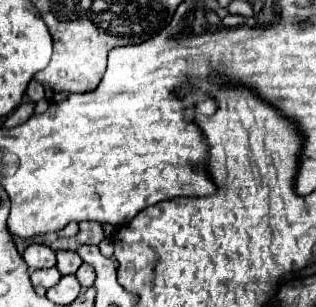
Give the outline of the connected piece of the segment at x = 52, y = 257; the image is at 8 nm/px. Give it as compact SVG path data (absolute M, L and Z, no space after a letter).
M30 243L24 251L24 261L30 267L30 271L54 267L56 265L56 251L44 243Z

